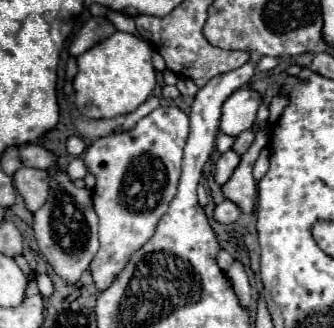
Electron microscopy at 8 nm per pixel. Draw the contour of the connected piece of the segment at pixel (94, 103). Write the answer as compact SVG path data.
M116 31L114 35L82 53L76 59L78 73L72 81L76 91L76 107L80 113L92 119L102 119L132 113L138 105L142 105L156 87L152 53L154 49L148 41L122 31Z

